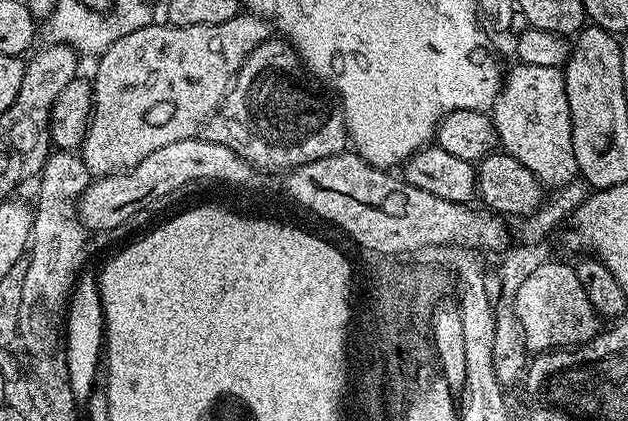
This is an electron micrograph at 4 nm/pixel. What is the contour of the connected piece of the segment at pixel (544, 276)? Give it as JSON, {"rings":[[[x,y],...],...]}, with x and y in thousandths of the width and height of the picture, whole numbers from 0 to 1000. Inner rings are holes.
{"rings":[[[911,625],[860,627],[852,651],[838,658],[833,679],[826,679],[814,720],[836,824],[849,841],[911,829],[933,817],[954,786],[951,739],[935,717],[935,698],[928,698],[928,679],[922,679],[919,641]]]}

